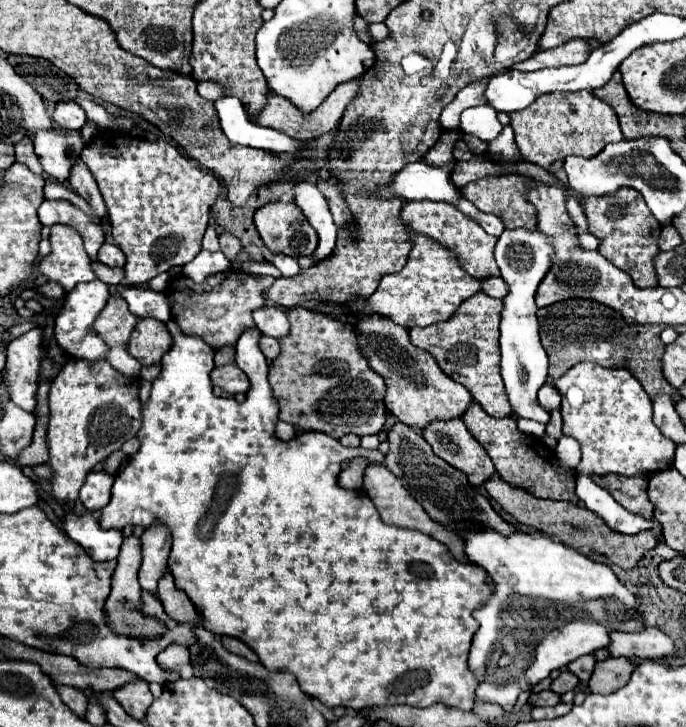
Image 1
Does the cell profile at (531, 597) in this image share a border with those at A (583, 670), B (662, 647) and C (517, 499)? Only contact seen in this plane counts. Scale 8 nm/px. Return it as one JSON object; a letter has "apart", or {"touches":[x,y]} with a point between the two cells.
{"A":{"touches":[577,658]},"B":{"touches":[623,631]},"C":{"touches":[558,541]}}

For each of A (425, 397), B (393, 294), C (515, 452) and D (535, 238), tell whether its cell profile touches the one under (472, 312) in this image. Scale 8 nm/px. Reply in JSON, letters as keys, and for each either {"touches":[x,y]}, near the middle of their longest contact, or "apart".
{"A":{"touches":[438,365]},"B":{"touches":[448,317]},"C":{"touches":[490,413]},"D":{"touches":[500,360]}}

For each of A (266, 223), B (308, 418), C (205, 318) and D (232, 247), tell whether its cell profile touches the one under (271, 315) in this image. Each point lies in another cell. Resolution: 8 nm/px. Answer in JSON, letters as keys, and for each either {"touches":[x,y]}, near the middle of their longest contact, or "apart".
{"A":"apart","B":{"touches":[289,323]},"C":{"touches":[257,310]},"D":"apart"}

